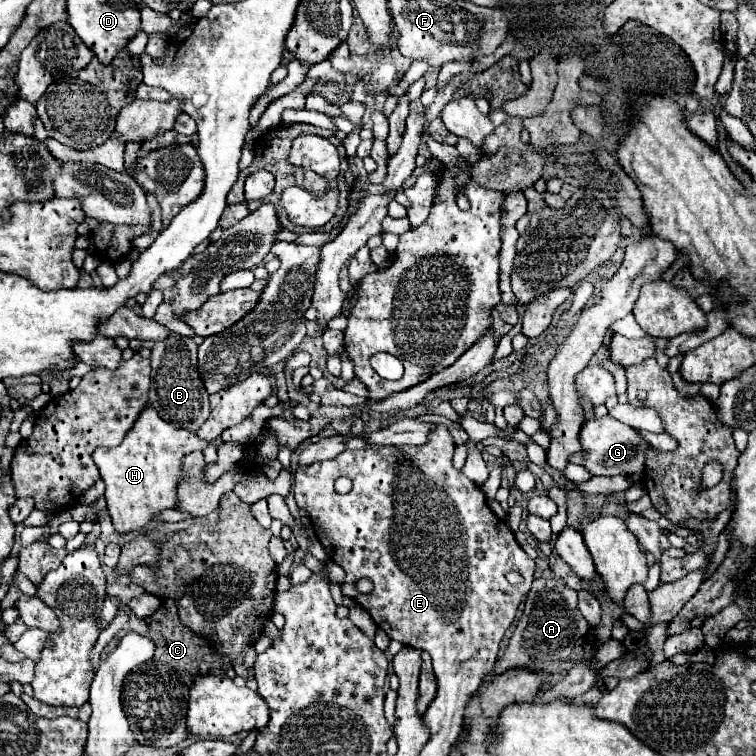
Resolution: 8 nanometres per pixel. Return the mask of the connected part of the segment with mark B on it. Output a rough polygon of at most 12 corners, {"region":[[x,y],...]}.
{"region":[[176,332],[154,342],[150,402],[196,432],[210,414],[198,346]]}

